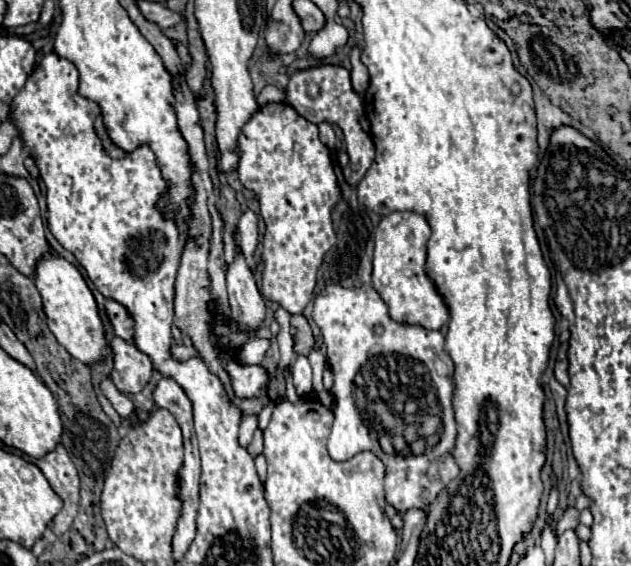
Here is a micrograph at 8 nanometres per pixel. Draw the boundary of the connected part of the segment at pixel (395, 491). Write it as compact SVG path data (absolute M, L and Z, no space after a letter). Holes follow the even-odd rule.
M329 284L317 298L315 298L315 308L313 308L313 320L321 328L323 342L327 346L327 358L329 366L333 372L333 386L331 394L335 398L335 422L329 434L329 454L331 458L343 462L351 458L357 452L369 450L373 452L383 464L385 464L385 496L391 506L395 506L397 512L409 510L409 508L425 508L427 502L433 502L437 494L455 478L459 468L455 466L455 460L451 458L451 446L455 444L455 416L453 416L453 406L451 406L451 396L453 396L453 362L443 350L445 336L441 330L423 330L421 326L403 326L397 324L389 318L387 304L379 298L379 294L373 290L373 286L359 286L359 288L343 288L339 284ZM375 354L375 368L381 368L383 378L393 378L393 398L403 404L403 414L413 414L413 424L415 424L415 440L407 444L407 450L403 456L397 454L385 454L379 448L379 442L371 436L367 426L363 424L361 414L357 412L357 404L353 400L353 380L359 368Z

